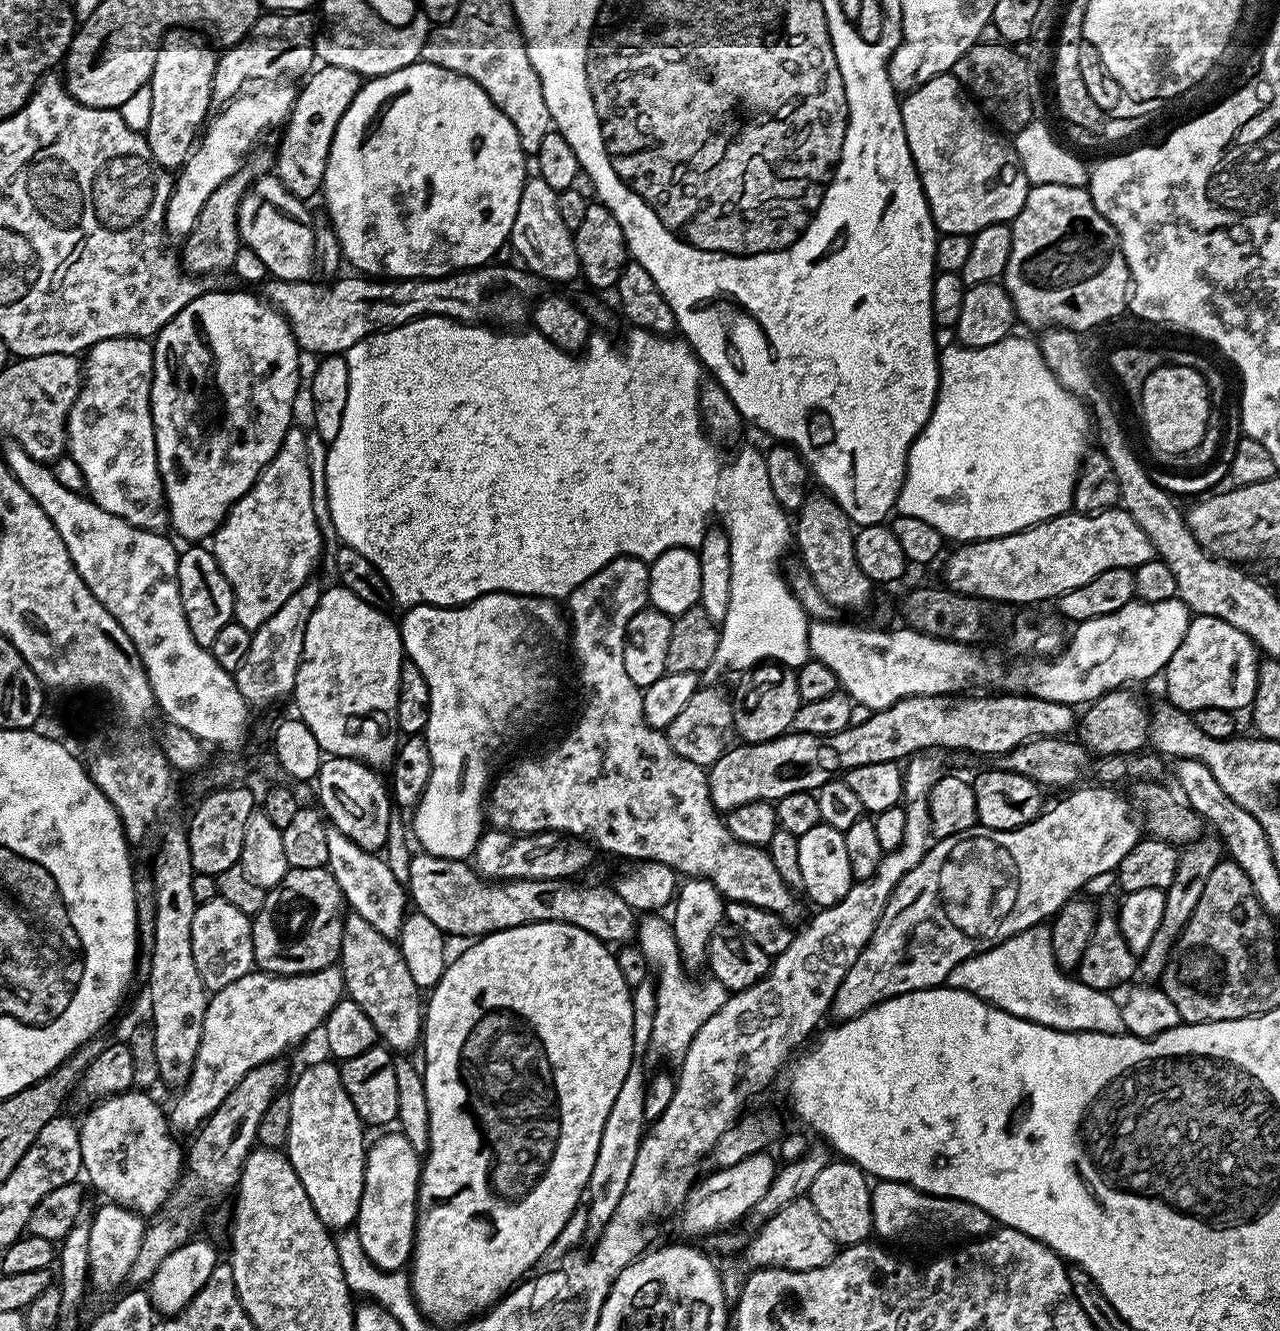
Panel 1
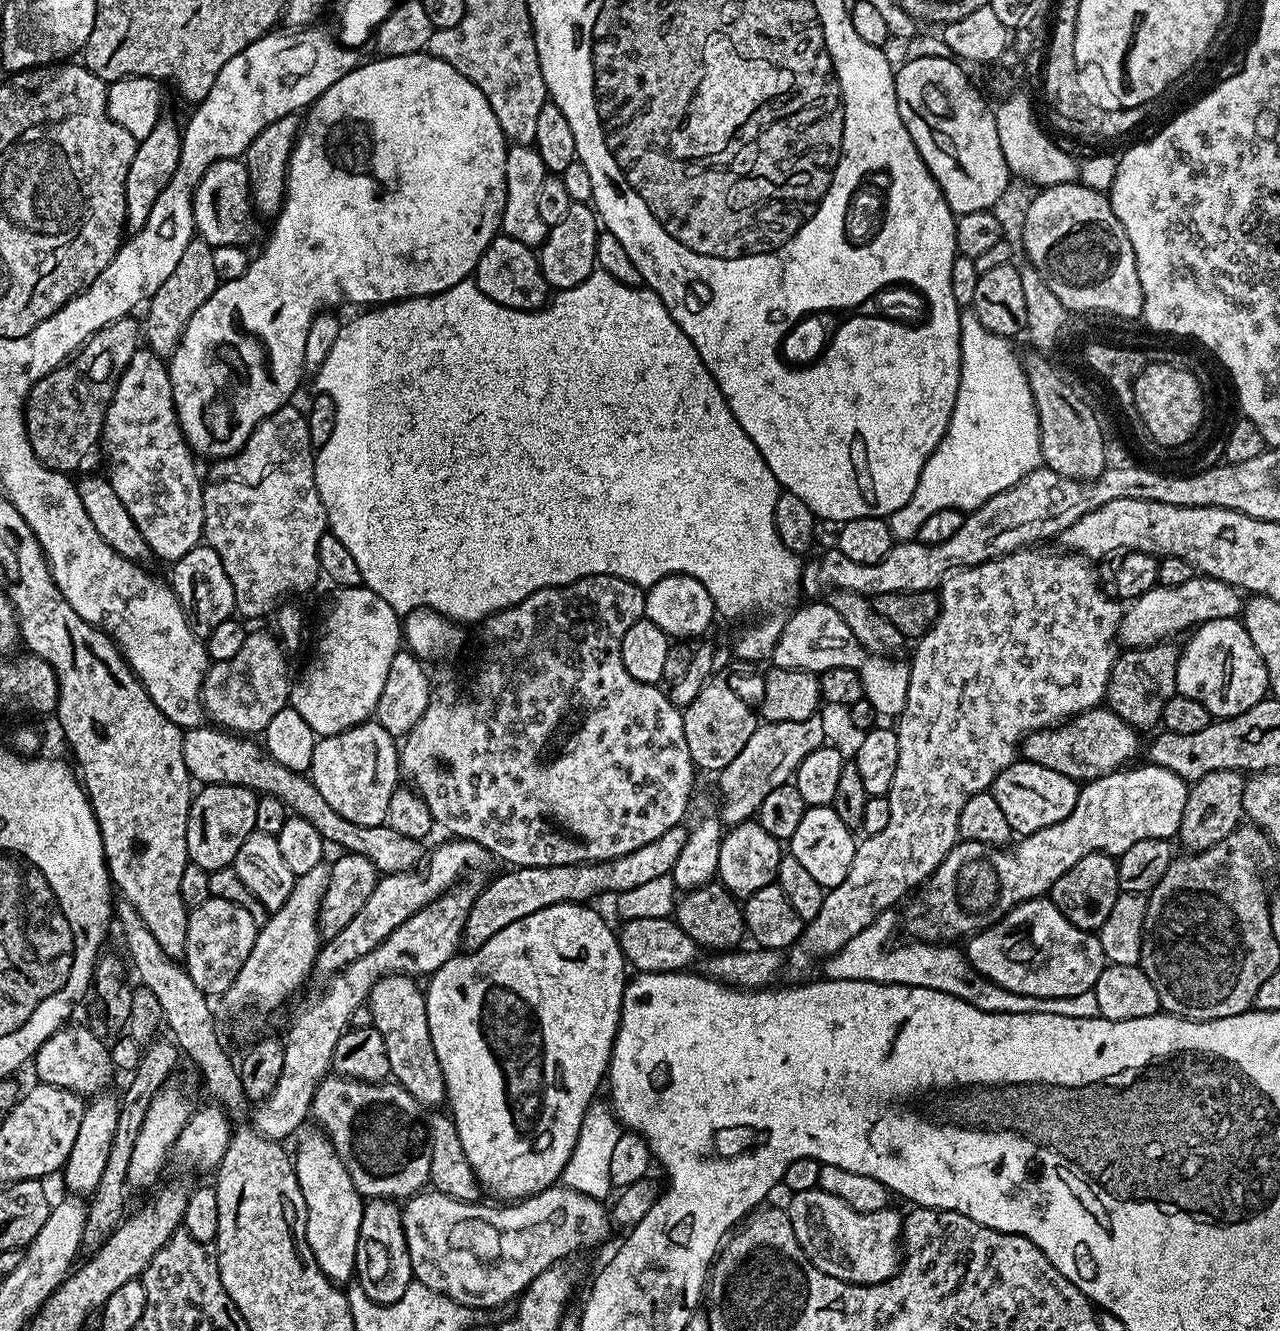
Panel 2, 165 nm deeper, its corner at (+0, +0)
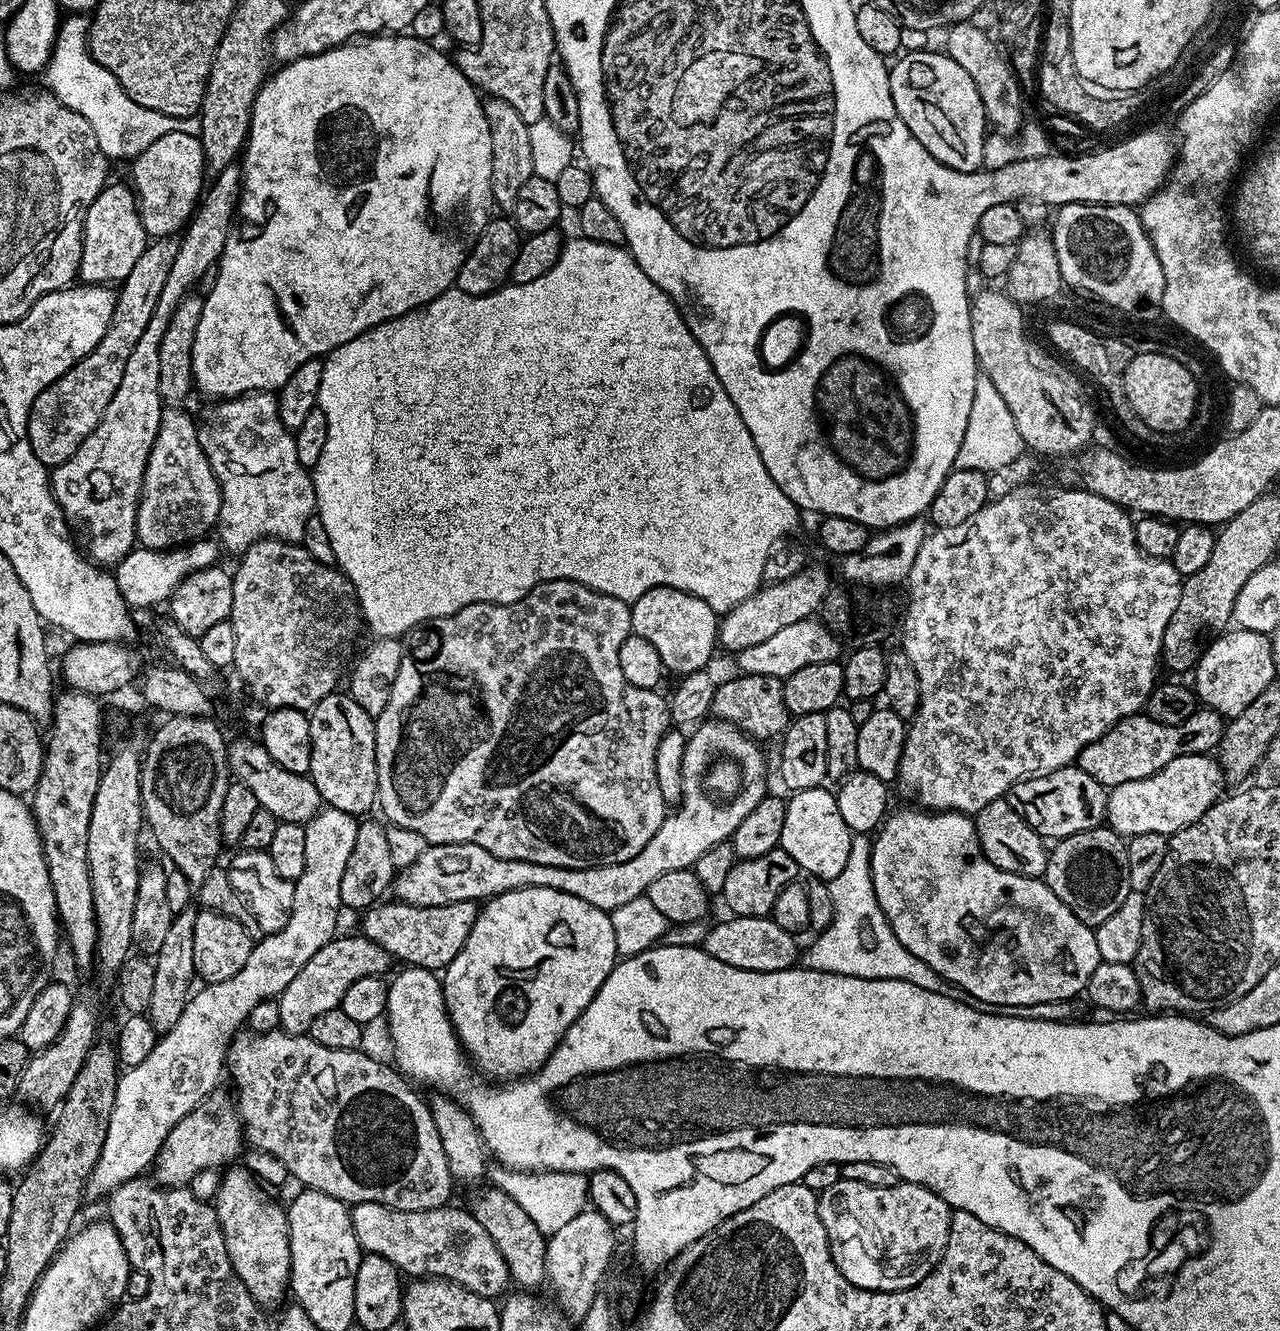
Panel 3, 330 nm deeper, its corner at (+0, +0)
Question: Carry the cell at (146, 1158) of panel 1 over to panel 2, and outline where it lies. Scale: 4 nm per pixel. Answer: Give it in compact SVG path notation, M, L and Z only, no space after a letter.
M69 1023L59 1028L36 1051L34 1065L36 1064L36 1080L42 1084L58 1086L71 1092L79 1092L88 1098L99 1094L109 1087L108 1084L114 1075L112 1066L112 1053L107 1043L103 1044L84 1024Z

